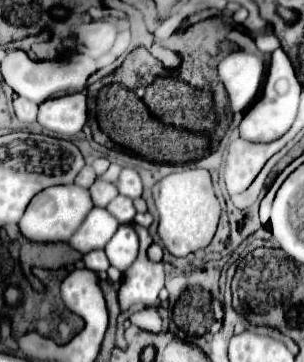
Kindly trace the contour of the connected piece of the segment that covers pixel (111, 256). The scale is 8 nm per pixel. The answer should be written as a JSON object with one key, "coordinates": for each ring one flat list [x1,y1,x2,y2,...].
{"coordinates":[[122,224,104,250,110,264,120,272,124,272,136,260,138,254,138,236,132,224]]}

